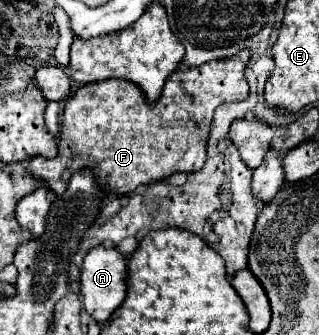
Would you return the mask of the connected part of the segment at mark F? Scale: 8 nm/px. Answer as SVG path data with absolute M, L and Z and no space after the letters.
M243 48L235 56L211 60L197 68L187 70L175 70L167 82L165 92L159 100L149 102L143 94L143 90L121 78L109 78L103 82L93 82L87 86L81 86L65 104L63 120L61 120L61 142L59 142L59 154L51 160L43 156L35 156L29 162L29 172L33 176L39 176L47 182L47 186L55 194L63 194L67 188L67 182L73 172L79 168L91 166L93 172L99 176L101 184L107 184L109 190L117 192L119 196L131 194L139 184L165 180L175 172L193 172L201 170L207 160L207 138L211 132L213 112L227 102L241 102L249 96L249 86L243 76L243 70L249 60L249 48Z

